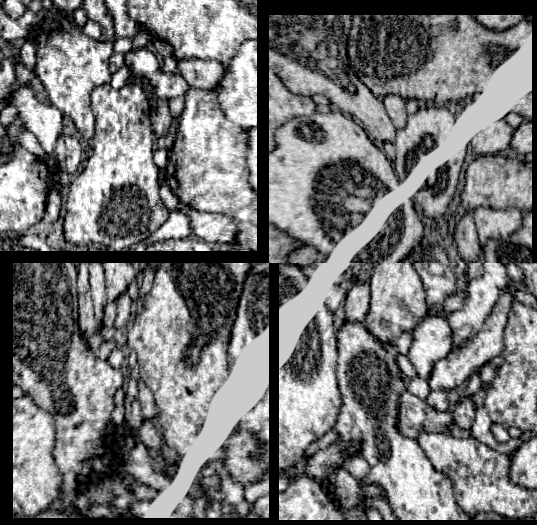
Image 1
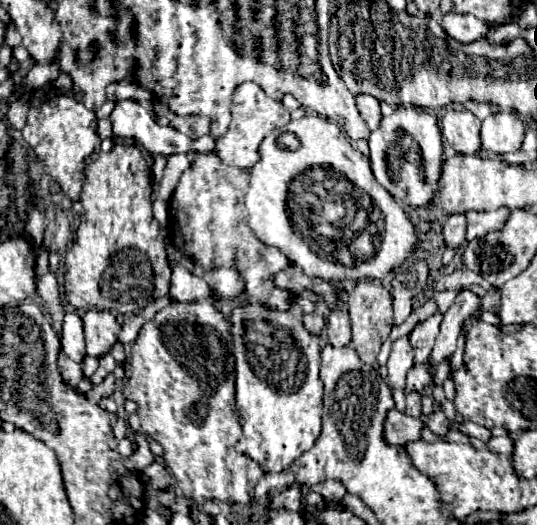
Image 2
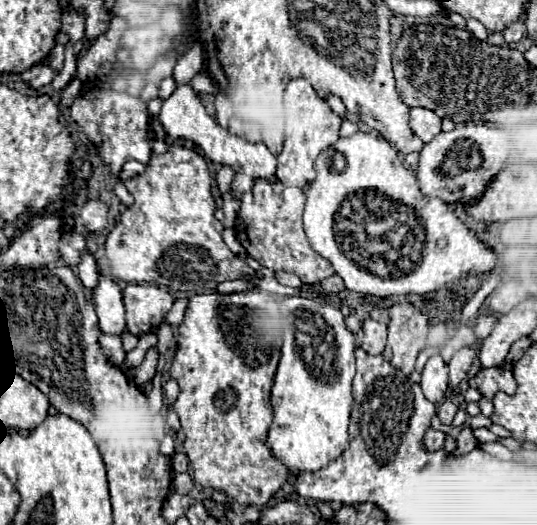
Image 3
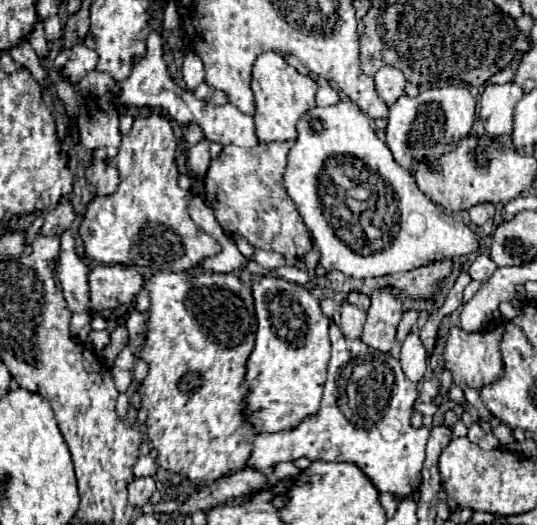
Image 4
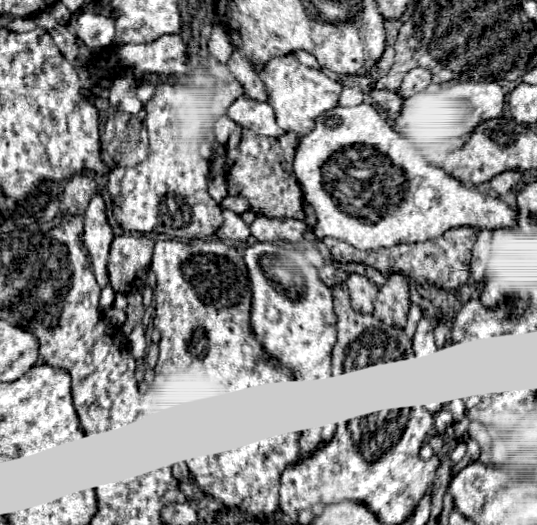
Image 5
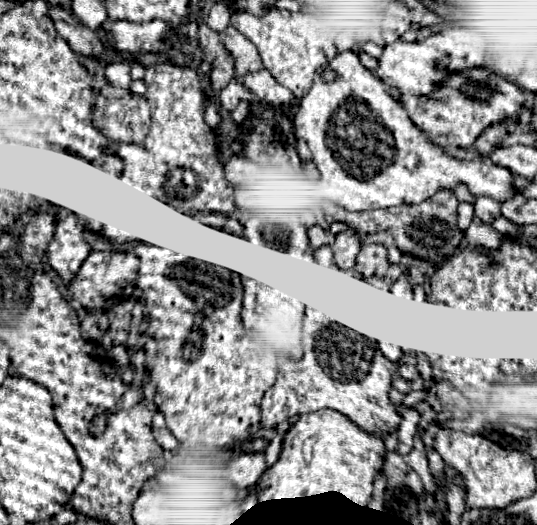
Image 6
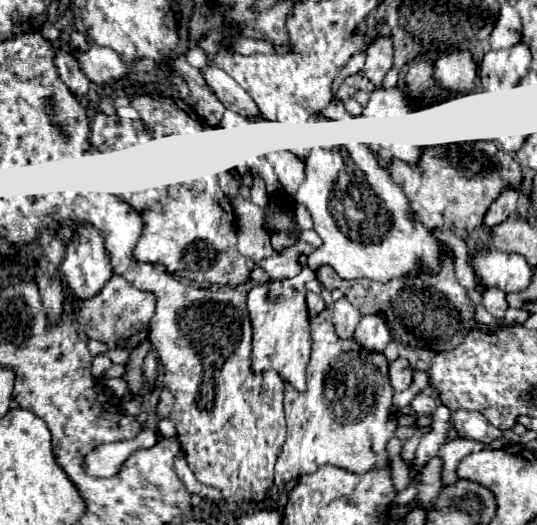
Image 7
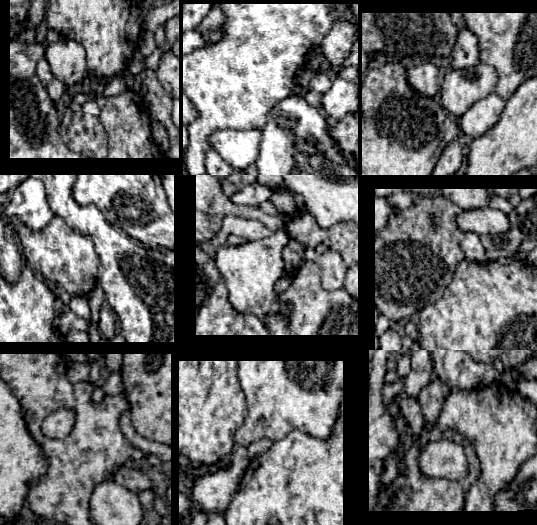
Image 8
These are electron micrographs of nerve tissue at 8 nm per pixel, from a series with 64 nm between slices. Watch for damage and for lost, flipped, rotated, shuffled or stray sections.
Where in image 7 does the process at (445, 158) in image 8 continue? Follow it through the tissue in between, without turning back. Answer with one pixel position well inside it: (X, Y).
(505, 207)

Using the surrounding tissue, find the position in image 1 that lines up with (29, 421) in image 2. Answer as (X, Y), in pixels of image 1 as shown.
(39, 383)

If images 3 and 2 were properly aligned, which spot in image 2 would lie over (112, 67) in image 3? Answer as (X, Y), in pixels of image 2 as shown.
(59, 78)

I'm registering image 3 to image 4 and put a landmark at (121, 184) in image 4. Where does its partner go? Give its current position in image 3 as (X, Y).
(155, 203)

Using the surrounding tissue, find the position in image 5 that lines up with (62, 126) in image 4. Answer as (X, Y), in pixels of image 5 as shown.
(85, 87)

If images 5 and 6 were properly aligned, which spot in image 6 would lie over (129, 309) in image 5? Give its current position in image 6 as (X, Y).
(111, 323)

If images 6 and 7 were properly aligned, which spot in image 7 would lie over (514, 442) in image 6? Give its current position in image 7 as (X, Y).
(535, 456)

